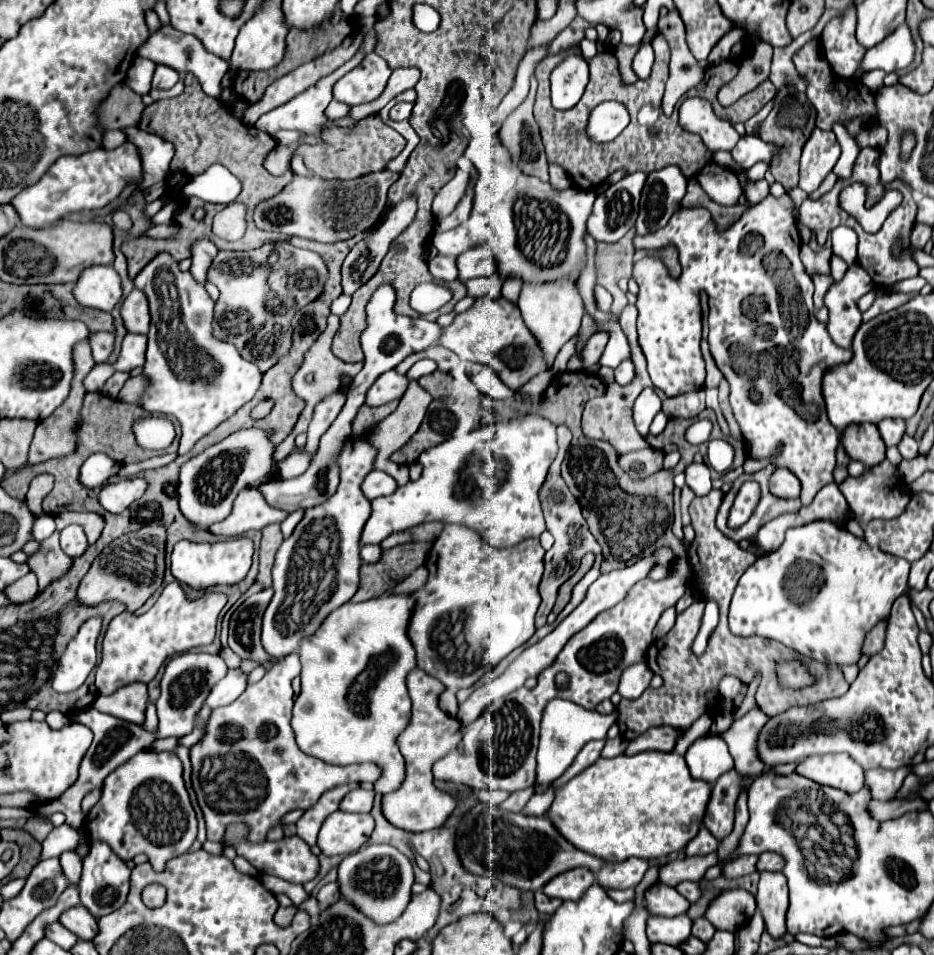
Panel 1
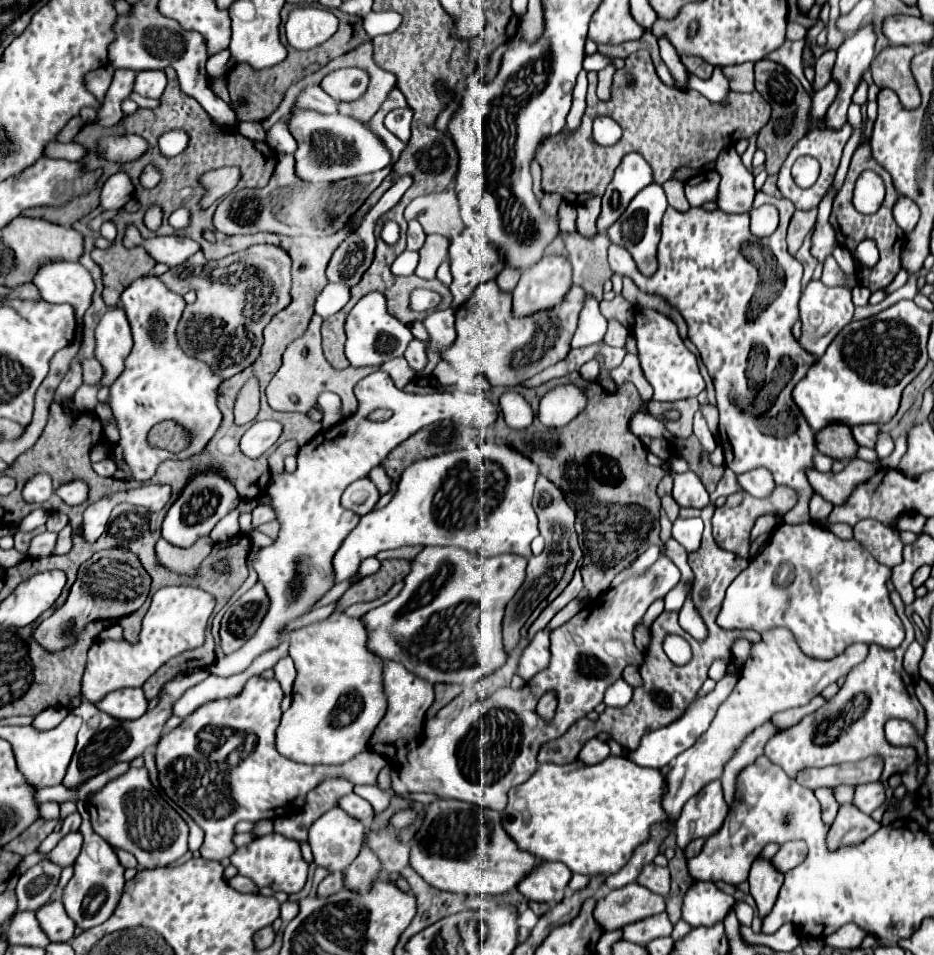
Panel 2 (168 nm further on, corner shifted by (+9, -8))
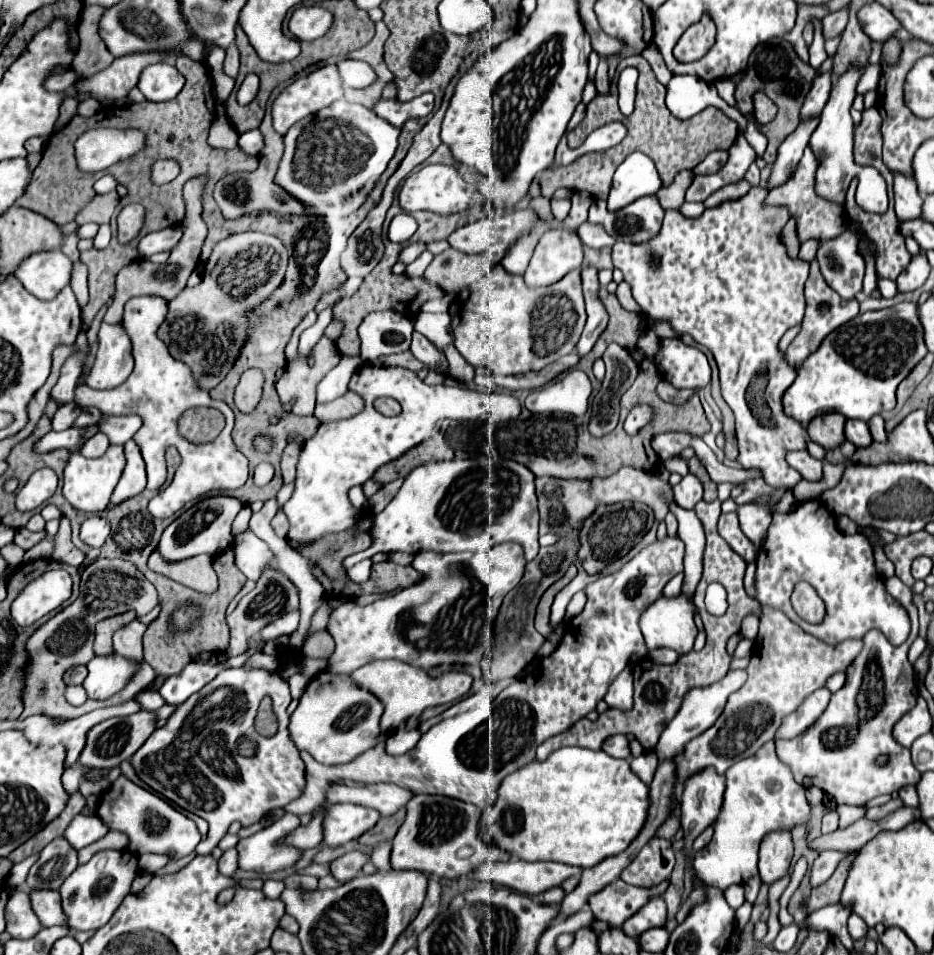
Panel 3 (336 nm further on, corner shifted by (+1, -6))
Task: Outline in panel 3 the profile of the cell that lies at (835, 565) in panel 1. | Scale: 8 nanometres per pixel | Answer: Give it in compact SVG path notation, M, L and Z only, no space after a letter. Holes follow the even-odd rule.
M809 499L795 505L789 513L775 513L767 531L767 539L757 555L757 601L761 605L777 607L791 621L801 623L807 633L839 643L841 639L861 639L869 627L877 627L893 645L901 645L909 635L909 617L905 609L885 595L883 581L875 569L871 545L865 535L845 535L835 525L835 515L821 499ZM807 581L825 601L827 615L823 623L809 625L791 607L791 593L795 583Z

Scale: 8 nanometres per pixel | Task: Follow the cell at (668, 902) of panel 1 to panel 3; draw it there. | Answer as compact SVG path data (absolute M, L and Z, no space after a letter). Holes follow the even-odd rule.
M617 879L617 883L609 883L609 887L603 887L601 891L593 893L587 903L597 919L607 921L611 927L621 927L621 923L629 919L629 915L633 915L639 907L645 905L645 899L649 899L649 895L661 895L665 887L667 883L645 889L627 885Z

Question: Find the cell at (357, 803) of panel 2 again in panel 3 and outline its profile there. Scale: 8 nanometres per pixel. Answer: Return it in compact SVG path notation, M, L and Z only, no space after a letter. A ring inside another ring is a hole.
M369 783L369 785L329 785L325 805L331 803L357 803L381 811L383 817L397 813L413 797L411 791L395 783Z

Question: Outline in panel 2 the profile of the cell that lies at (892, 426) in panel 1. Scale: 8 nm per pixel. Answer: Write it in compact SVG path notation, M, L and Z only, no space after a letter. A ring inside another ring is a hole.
M857 425L857 427L853 427L853 437L861 447L873 449L877 445L877 435L879 435L877 425Z

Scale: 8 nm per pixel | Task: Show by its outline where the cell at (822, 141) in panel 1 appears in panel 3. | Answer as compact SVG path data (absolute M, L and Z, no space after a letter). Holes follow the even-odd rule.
M807 147L801 163L797 165L797 175L793 175L793 179L789 179L789 183L772 189L763 201L765 205L789 209L789 215L795 217L795 221L797 221L799 243L805 243L809 239L829 239L833 235L839 235L845 227L843 207L833 207L833 203L825 203L825 199L817 199L817 193L813 191L813 171L815 169L817 169L817 163L813 163L813 153Z

